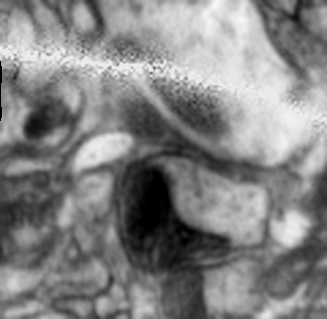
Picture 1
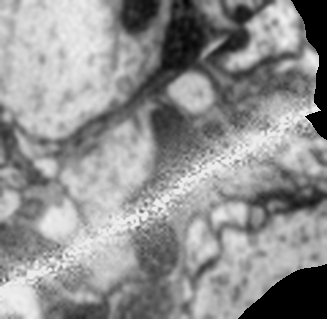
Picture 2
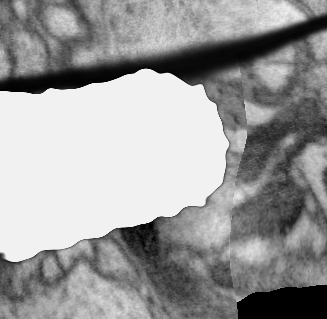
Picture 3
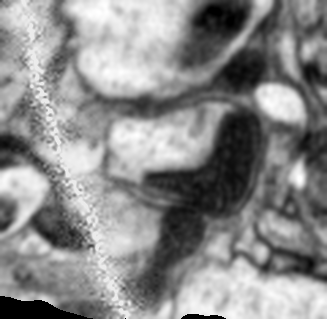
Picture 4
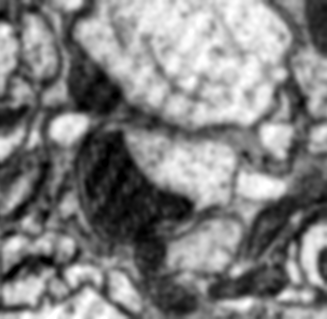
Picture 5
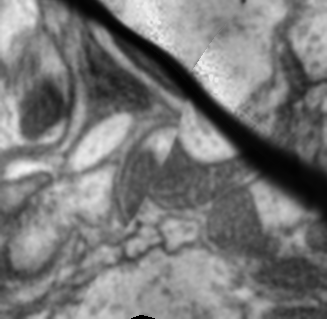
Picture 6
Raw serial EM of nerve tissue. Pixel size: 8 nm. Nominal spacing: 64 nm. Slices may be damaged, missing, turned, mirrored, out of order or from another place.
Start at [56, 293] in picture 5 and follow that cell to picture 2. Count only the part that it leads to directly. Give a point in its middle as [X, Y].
[258, 213]

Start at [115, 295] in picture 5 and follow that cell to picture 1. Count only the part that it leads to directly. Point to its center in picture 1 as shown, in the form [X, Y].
[144, 302]

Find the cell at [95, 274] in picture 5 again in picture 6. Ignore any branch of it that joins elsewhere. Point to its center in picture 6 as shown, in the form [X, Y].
[136, 247]

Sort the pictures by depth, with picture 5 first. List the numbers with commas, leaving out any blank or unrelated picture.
5, 3, 2, 4, 1, 6

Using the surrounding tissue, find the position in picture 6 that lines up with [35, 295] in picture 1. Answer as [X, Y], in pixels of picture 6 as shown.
[48, 298]

